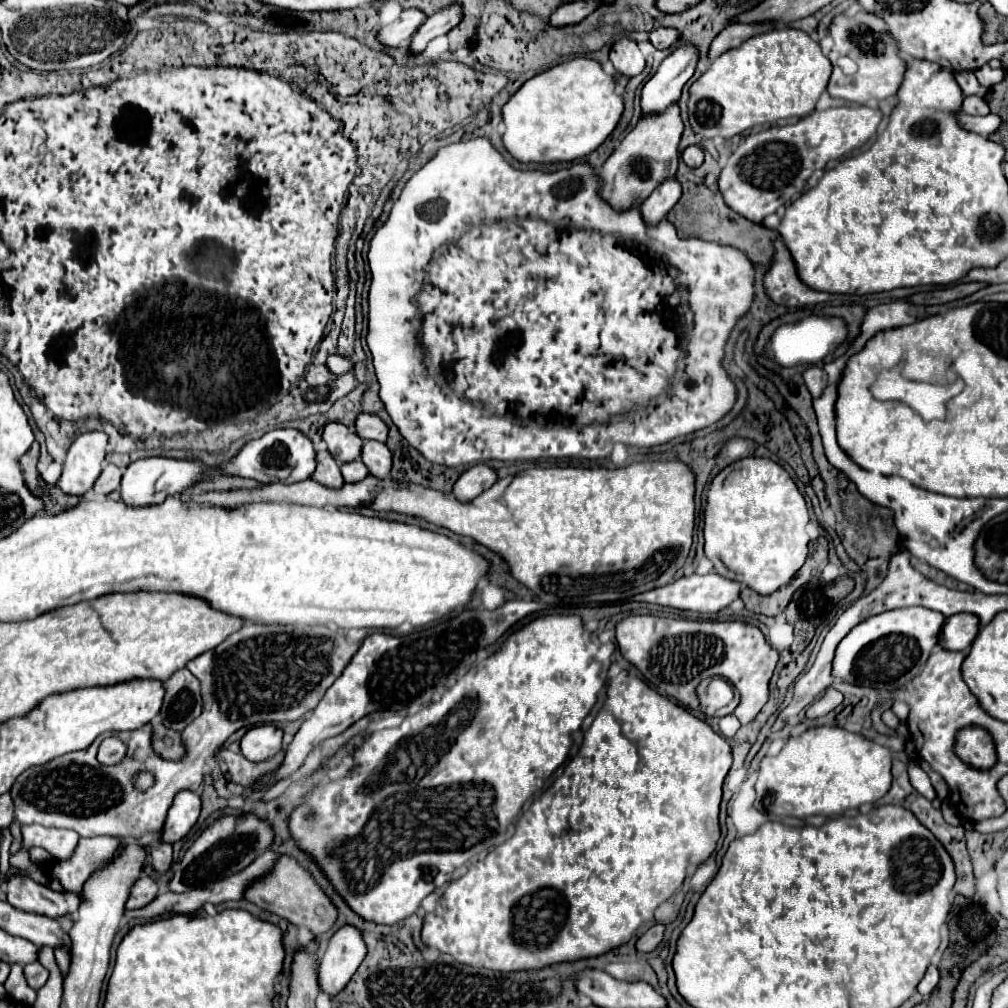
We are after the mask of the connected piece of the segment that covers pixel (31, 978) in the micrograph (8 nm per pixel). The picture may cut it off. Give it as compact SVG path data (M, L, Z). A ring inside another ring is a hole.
M34 961L30 965L24 965L24 977L32 989L40 989L48 981L48 969Z

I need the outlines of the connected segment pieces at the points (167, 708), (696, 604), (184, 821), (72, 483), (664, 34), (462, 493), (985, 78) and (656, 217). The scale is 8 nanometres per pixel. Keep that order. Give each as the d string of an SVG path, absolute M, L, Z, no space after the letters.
M180 669L168 681L164 681L164 691L166 695L158 717L164 727L182 731L200 715L200 683L188 669Z
M708 573L708 575L690 575L690 577L680 577L674 583L668 583L664 587L658 587L654 591L646 591L642 595L636 595L636 601L646 601L646 603L656 603L656 605L666 605L666 607L676 607L682 611L698 611L698 613L716 613L724 607L728 607L734 599L740 595L740 585L736 581L730 581L718 573Z
M184 789L184 791L176 793L174 803L168 809L162 839L168 841L168 843L182 839L192 829L192 825L198 821L200 805L202 805L202 799L200 799L198 791Z
M90 431L80 435L72 445L64 461L58 487L66 495L86 495L104 467L108 435L102 431Z
M660 27L654 33L650 33L650 43L656 49L668 49L676 41L678 41L678 31L676 29L670 29L670 27Z
M474 465L466 469L462 477L458 477L458 481L452 487L452 495L460 503L470 503L470 499L476 499L478 495L482 495L494 483L496 483L496 473L490 467Z
M988 65L976 69L976 79L978 79L978 83L980 83L982 87L994 85L994 83L998 83L1002 77L1004 77L1004 71L1002 71L1002 69L990 69Z
M668 179L666 183L658 185L652 195L642 203L640 213L646 225L658 225L668 217L668 211L680 199L680 183L676 179Z

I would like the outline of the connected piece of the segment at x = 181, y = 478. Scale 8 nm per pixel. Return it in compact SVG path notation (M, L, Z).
M164 457L138 459L128 465L122 477L120 497L126 505L132 505L132 507L156 505L156 503L162 503L162 499L166 499L168 495L180 495L182 489L190 487L204 473L206 473L206 467L200 461L178 461L178 459L164 459Z

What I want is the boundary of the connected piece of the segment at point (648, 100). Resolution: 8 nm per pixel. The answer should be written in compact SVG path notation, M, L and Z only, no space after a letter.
M682 45L668 55L658 67L656 75L642 89L642 115L658 115L658 111L666 111L670 103L676 103L684 83L696 69L696 61L698 53L690 45Z

